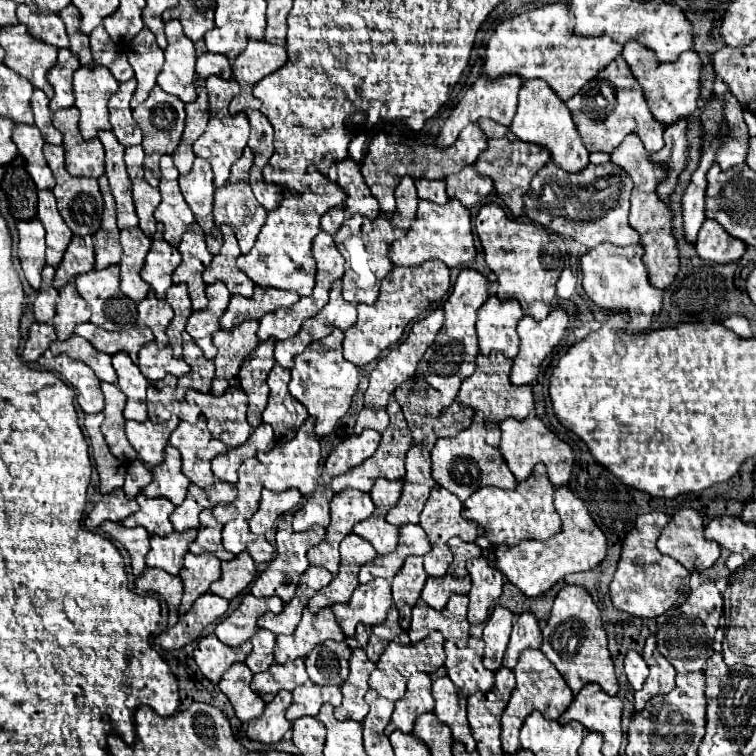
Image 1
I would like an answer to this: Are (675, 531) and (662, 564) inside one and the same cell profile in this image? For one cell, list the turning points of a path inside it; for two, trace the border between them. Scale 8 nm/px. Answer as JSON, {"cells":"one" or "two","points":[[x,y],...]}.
{"cells":"two","points":[[669,517],[670,521],[661,531],[661,536],[658,538],[657,549],[665,555],[670,555],[674,560],[680,561],[692,572]]}

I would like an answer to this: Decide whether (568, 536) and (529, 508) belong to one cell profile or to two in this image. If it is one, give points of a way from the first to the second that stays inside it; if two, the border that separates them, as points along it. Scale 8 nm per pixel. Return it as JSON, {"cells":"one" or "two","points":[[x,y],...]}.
{"cells":"two","points":[[479,535],[487,537],[491,545],[515,546],[524,540],[549,540],[553,535],[556,535],[561,530],[561,520],[554,506],[554,488]]}

